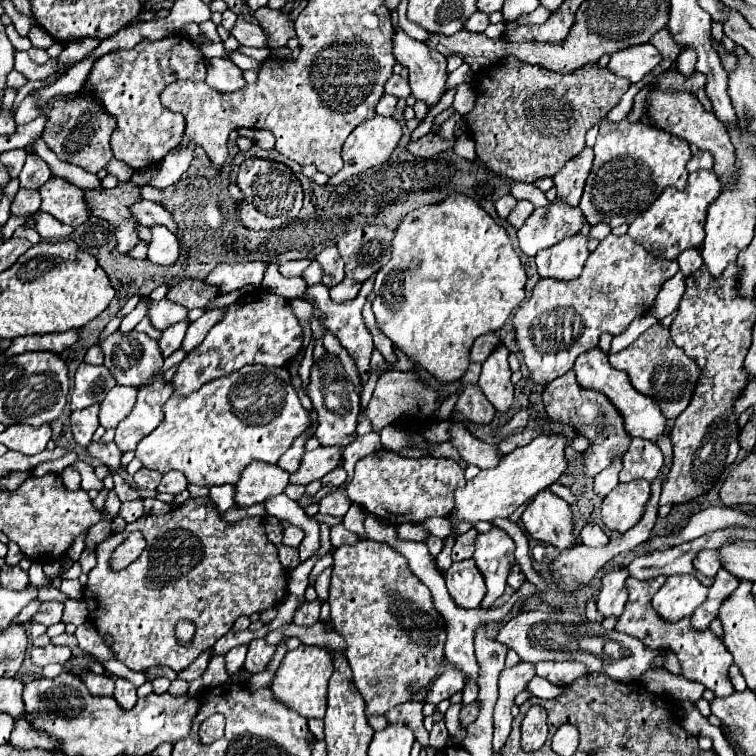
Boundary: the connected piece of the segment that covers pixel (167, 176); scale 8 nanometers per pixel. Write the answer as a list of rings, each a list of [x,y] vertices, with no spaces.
[[[186,149],[184,153],[168,153],[160,163],[158,163],[158,175],[150,181],[152,187],[162,189],[180,179],[180,175],[190,167],[190,161],[194,157],[194,149]]]

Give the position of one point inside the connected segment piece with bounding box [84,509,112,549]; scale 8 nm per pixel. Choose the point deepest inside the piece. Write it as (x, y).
(100, 531)

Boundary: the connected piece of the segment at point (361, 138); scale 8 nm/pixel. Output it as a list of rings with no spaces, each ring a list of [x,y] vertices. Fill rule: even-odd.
[[[376,115],[374,119],[364,121],[344,141],[342,147],[344,169],[338,171],[328,183],[338,185],[356,173],[362,173],[370,167],[384,163],[396,149],[400,135],[402,127],[392,117]]]

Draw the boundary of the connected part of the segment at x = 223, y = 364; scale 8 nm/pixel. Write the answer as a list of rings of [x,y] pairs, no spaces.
[[[254,289],[246,293],[246,299],[240,299],[224,309],[226,315],[210,329],[202,345],[192,349],[180,361],[172,377],[174,397],[186,397],[198,391],[200,385],[226,377],[250,363],[284,367],[302,349],[302,327],[294,317],[288,299],[264,289]]]

